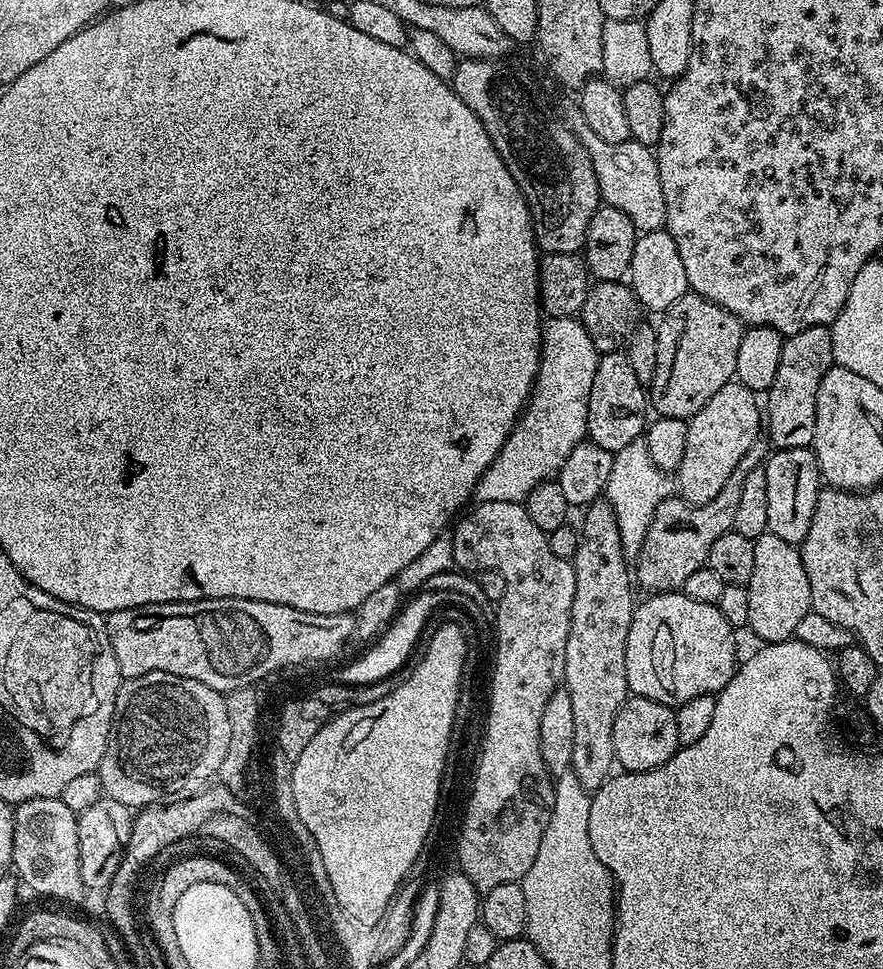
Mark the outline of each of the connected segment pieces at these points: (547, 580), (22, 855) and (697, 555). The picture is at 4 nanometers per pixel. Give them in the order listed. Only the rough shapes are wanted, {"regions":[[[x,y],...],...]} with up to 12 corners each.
{"regions":[[[482,500],[455,567],[506,578],[484,761],[461,849],[523,881],[556,789],[540,719],[564,679],[572,561]],[[15,805],[12,868],[40,896],[86,892],[77,813]],[[769,441],[742,454],[718,498],[662,501],[634,560],[645,593],[683,589],[733,531],[746,478]]]}

